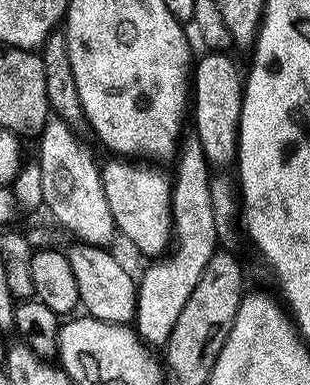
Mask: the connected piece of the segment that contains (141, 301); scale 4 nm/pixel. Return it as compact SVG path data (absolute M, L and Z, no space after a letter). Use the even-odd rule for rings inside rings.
M194 133L183 136L176 155L176 175L172 177L172 224L173 224L173 249L162 260L150 266L139 278L137 284L136 313L134 316L134 329L137 335L149 346L165 346L171 331L178 321L178 316L188 297L199 283L211 257L219 248L216 225L214 223L214 211L212 207L212 195L210 195L210 164L201 147L201 141Z

